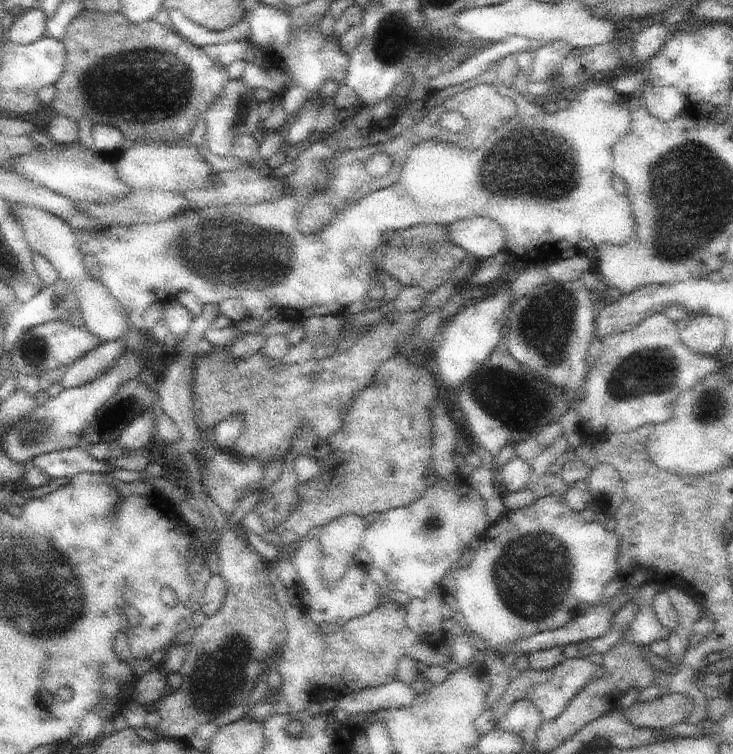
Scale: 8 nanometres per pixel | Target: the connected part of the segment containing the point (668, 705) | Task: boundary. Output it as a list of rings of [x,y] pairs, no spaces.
[[[667,692],[649,702],[635,702],[625,710],[625,718],[635,728],[663,730],[681,724],[691,712],[691,700],[683,692]]]

